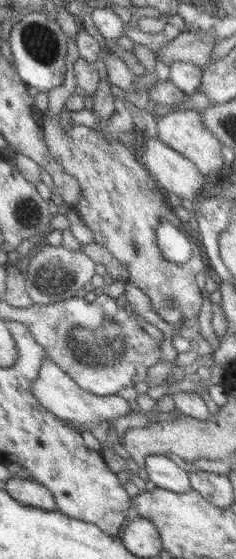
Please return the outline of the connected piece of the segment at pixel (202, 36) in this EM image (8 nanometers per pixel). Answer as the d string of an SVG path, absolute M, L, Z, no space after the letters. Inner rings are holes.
M182 30L160 49L152 51L152 54L154 60L161 60L166 65L178 61L202 68L207 65L214 44L212 35L204 31Z

